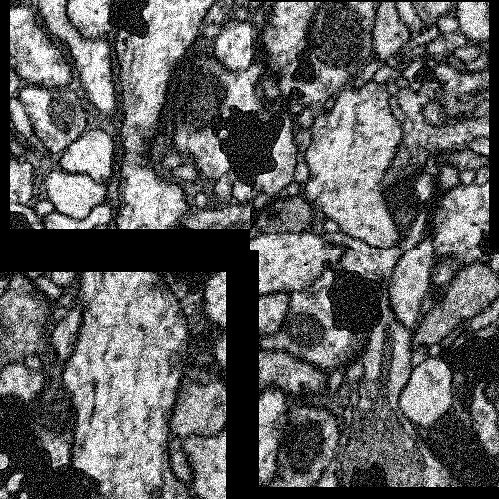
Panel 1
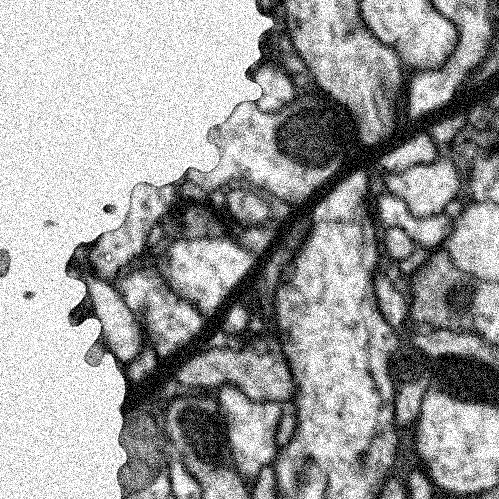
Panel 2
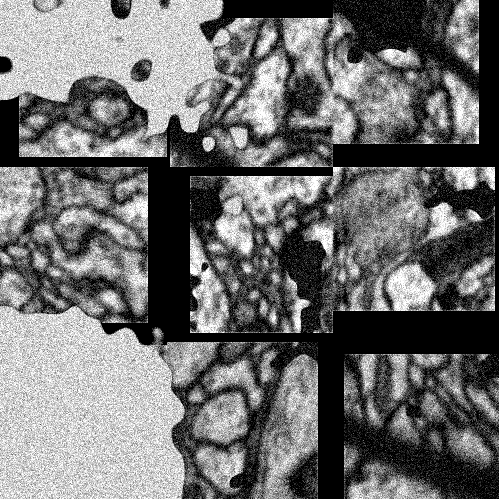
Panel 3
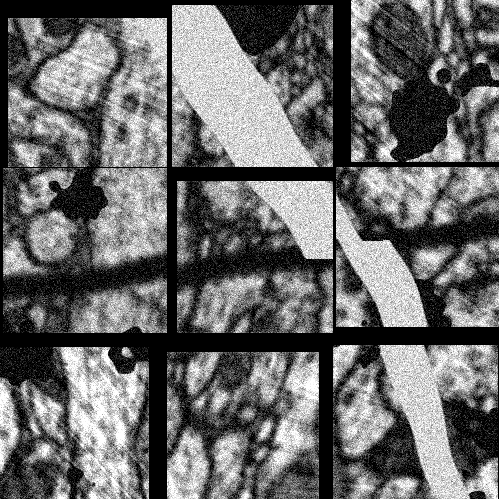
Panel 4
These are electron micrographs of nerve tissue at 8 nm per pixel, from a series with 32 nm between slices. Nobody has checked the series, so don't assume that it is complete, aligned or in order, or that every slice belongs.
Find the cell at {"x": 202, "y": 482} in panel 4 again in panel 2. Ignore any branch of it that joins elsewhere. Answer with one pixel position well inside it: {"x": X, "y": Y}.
{"x": 251, "y": 427}

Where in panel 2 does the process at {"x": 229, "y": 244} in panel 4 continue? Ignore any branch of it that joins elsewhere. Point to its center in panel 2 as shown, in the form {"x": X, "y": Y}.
{"x": 248, "y": 210}

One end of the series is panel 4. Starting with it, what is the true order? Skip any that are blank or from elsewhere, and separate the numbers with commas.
4, 3, 1, 2

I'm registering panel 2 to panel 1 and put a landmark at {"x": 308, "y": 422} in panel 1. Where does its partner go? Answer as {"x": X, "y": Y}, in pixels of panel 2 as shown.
{"x": 196, "y": 408}

